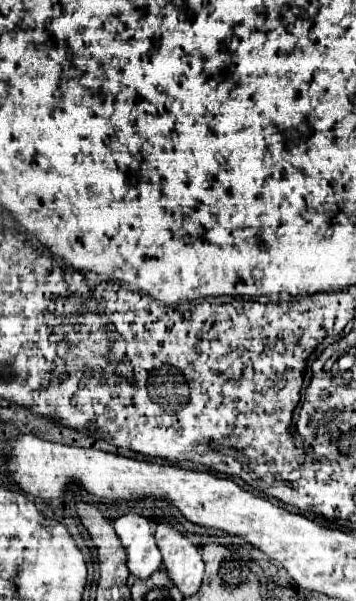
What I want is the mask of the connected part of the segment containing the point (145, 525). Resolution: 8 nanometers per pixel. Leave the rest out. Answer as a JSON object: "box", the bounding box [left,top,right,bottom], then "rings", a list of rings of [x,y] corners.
{"box":[114,513,162,579],"rings":[[[128,513],[114,519],[116,535],[128,553],[128,569],[140,579],[148,579],[162,565],[162,555],[154,539],[156,521]]]}

